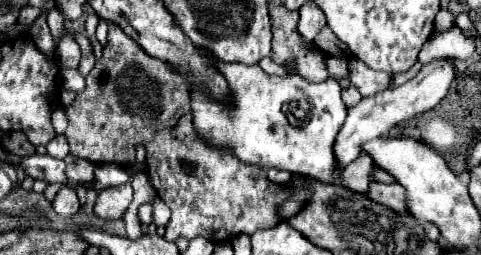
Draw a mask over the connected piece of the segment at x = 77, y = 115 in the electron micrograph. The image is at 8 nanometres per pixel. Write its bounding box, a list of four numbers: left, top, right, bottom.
[64,23,190,167]

